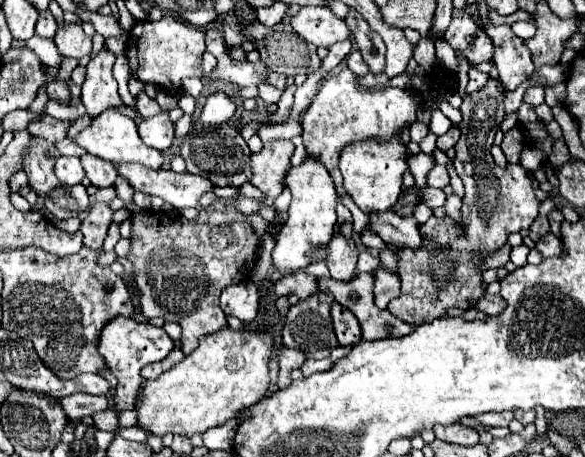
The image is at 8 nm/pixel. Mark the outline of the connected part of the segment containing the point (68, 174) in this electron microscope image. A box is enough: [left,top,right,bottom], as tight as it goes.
[57,157,85,185]

